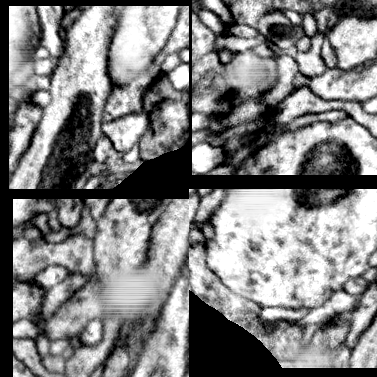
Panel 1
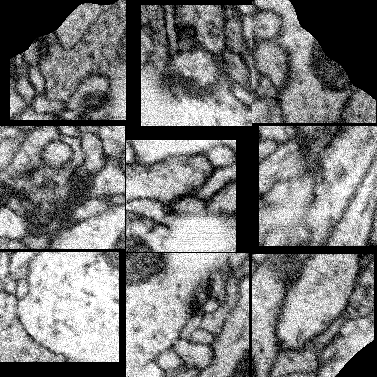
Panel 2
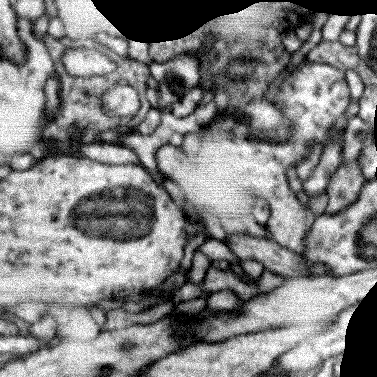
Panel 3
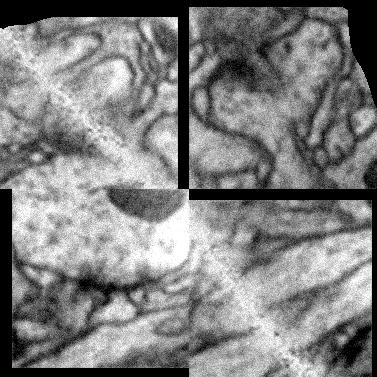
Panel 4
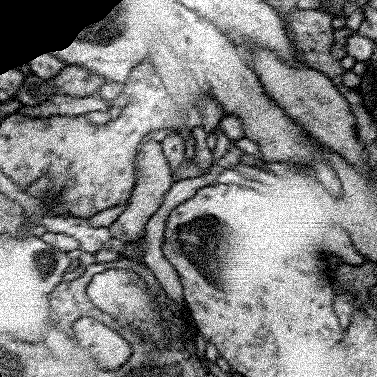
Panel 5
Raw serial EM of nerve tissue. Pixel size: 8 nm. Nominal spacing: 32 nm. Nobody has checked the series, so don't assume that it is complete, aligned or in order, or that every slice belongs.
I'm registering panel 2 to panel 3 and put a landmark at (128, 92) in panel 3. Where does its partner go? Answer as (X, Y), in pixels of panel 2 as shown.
(53, 145)

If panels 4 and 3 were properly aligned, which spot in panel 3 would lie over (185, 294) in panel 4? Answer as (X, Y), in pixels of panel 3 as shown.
(145, 314)

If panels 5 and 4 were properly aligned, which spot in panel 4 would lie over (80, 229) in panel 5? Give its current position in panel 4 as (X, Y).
(197, 78)

